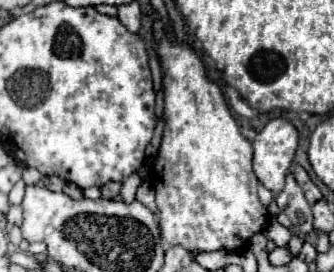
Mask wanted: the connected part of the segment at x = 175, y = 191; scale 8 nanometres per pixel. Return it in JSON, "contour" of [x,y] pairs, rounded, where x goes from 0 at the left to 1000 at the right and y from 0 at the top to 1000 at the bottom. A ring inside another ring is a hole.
{"contour":[[[461,81],[461,118],[467,118],[467,147],[479,162],[479,235],[491,250],[491,434],[497,434],[497,471],[491,471],[491,500],[485,500],[485,537],[479,537],[479,559],[473,559],[473,581],[467,581],[467,603],[461,603],[461,632],[467,632],[467,654],[479,662],[479,676],[461,676],[461,699],[467,699],[467,757],[473,757],[473,794],[479,794],[479,846],[485,846],[485,875],[509,897],[509,904],[551,904],[557,919],[593,934],[593,926],[641,926],[641,919],[725,919],[743,904],[749,875],[766,860],[766,853],[784,853],[802,824],[802,772],[796,757],[784,757],[784,743],[772,735],[772,654],[760,647],[760,625],[754,625],[754,529],[719,493],[713,478],[713,449],[701,441],[659,324],[623,294],[617,279],[617,257],[605,243],[605,221],[551,162],[533,162],[521,154],[515,140],[491,132],[491,103],[503,88],[491,81]]]}

